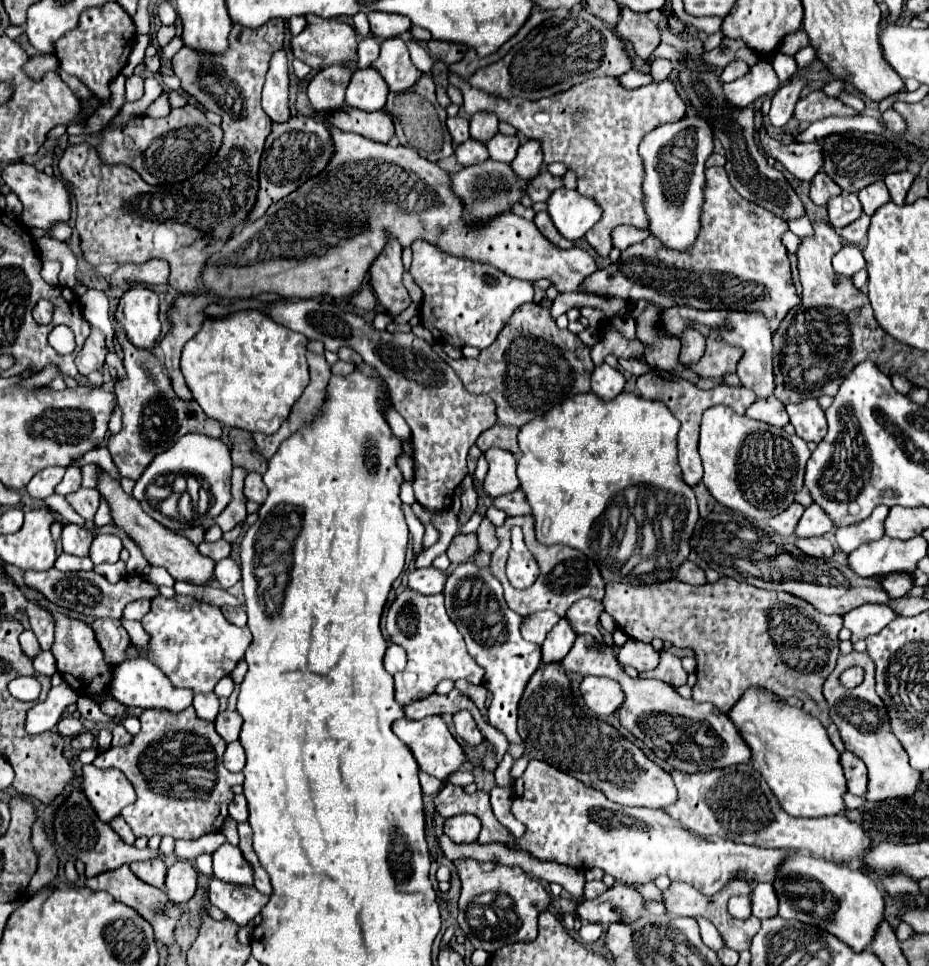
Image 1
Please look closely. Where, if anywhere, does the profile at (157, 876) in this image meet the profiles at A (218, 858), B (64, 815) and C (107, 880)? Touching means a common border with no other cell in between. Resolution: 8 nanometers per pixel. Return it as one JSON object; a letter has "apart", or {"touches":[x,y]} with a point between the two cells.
{"A":"apart","B":{"touches":[145,859]},"C":{"touches":[144,880]}}

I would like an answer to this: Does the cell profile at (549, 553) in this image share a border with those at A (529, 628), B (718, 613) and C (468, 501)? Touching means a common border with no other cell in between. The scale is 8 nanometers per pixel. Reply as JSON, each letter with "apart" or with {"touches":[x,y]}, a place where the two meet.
{"A":{"touches":[542,610]},"B":{"touches":[604,590]},"C":"apart"}

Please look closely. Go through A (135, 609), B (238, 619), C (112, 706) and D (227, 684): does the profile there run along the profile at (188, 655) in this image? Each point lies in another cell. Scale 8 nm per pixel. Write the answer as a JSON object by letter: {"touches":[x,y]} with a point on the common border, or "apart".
{"A":{"touches":[147,611]},"B":{"touches":[229,619]},"C":"apart","D":{"touches":[220,680]}}

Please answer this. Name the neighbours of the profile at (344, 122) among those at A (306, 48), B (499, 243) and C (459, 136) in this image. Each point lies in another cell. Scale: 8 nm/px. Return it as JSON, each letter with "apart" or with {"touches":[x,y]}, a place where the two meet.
{"A":"apart","B":{"touches":[354,132]},"C":"apart"}

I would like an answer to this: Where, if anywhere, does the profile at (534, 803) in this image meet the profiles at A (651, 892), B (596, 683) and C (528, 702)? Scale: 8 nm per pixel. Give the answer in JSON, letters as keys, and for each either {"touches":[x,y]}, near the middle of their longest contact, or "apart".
{"A":{"touches":[643,883]},"B":"apart","C":{"touches":[594,786]}}

